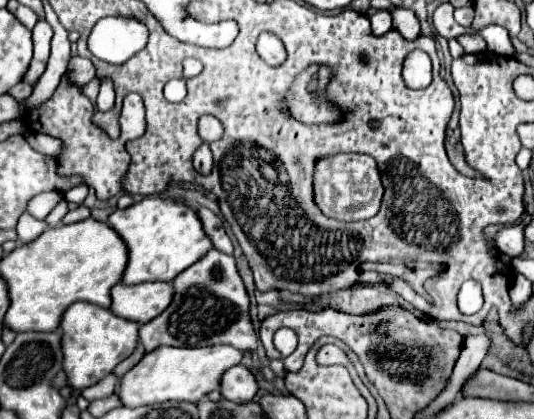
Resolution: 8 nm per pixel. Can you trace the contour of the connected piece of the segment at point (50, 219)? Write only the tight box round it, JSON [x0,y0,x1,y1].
[45,199,68,228]

